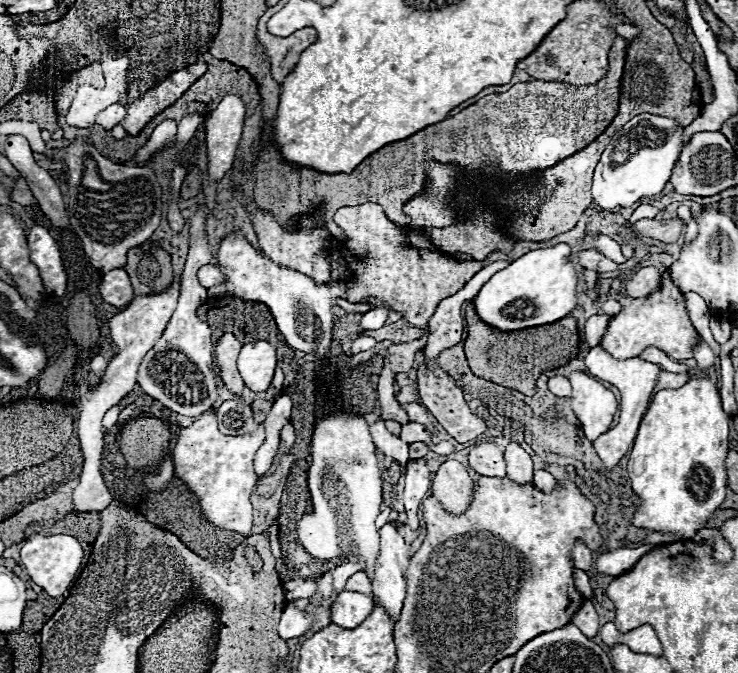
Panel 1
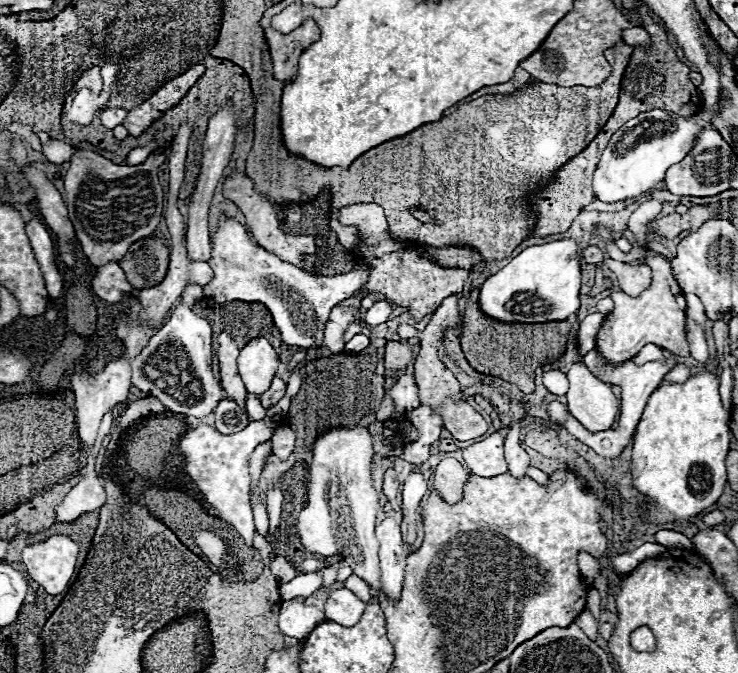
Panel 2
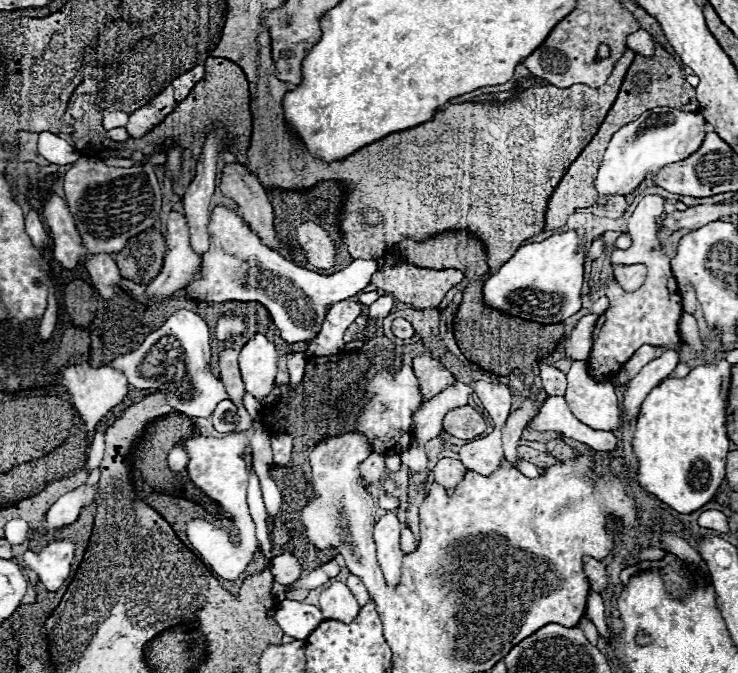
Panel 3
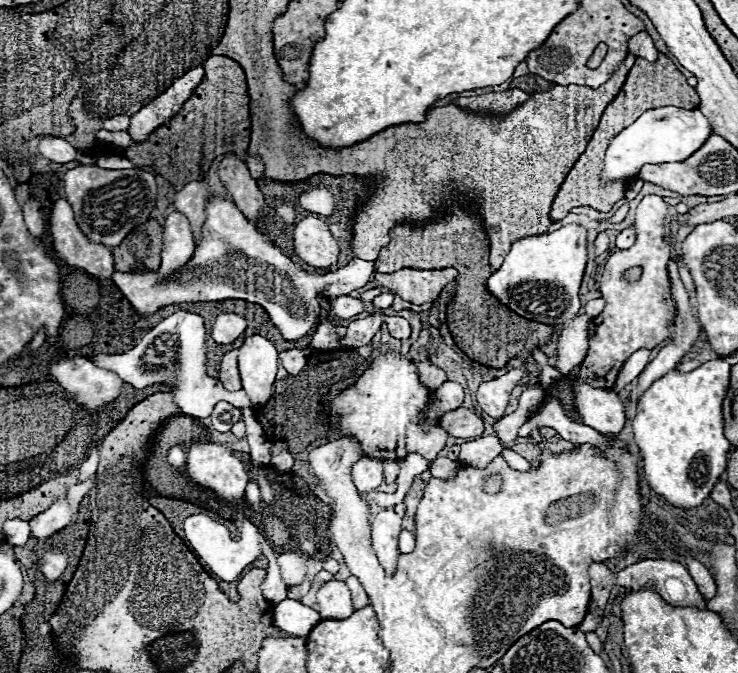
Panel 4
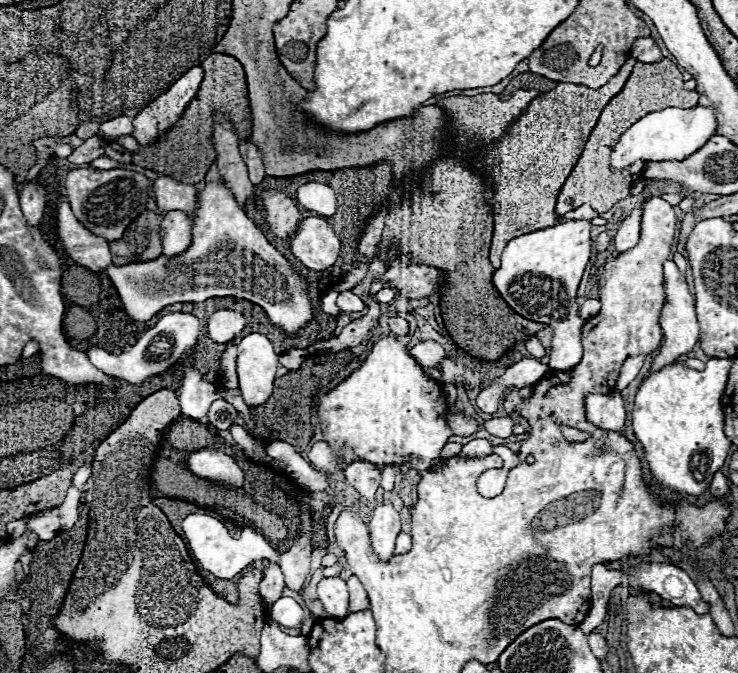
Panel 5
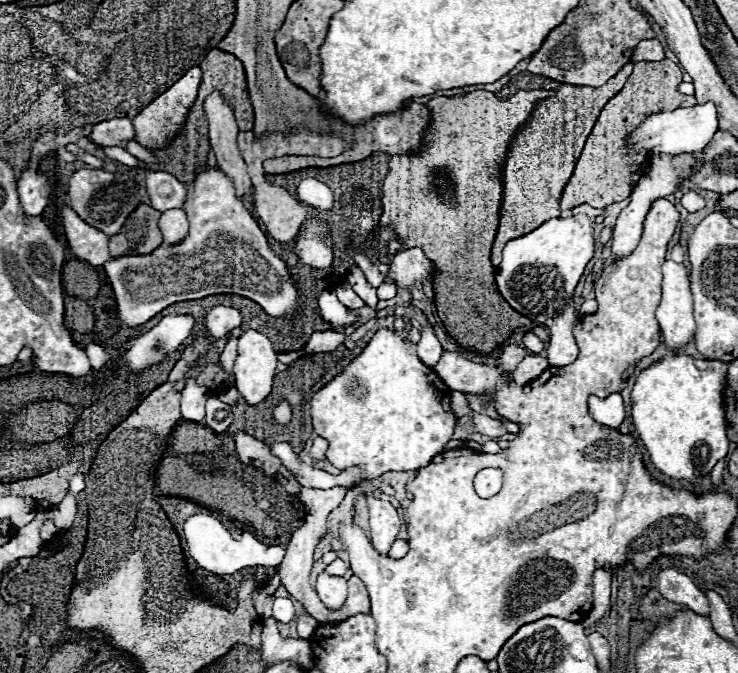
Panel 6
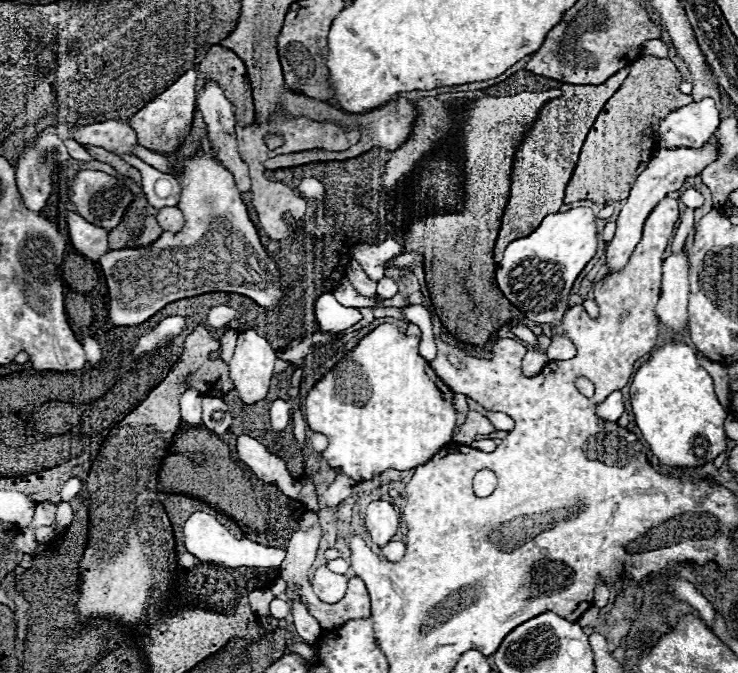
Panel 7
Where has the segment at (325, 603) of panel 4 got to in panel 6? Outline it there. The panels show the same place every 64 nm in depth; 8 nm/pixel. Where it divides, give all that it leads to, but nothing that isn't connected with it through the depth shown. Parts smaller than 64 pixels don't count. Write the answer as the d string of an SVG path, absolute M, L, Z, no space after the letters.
M322 572L322 574L318 574L318 580L316 580L316 592L328 608L336 610L346 600L346 578L330 576L330 574Z

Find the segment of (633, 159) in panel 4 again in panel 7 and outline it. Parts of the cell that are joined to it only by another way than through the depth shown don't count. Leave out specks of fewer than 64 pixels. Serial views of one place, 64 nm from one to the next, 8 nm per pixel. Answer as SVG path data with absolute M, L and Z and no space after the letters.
M704 98L670 112L654 128L658 148L700 148L720 126L720 112L714 98Z

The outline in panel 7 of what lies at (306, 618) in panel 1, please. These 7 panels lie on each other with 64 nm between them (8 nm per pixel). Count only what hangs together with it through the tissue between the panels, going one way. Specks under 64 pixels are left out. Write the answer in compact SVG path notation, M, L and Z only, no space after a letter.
M274 598L274 600L270 602L270 614L272 614L274 618L282 620L282 618L286 618L286 616L290 614L290 604L284 602L284 600L280 600L280 598Z

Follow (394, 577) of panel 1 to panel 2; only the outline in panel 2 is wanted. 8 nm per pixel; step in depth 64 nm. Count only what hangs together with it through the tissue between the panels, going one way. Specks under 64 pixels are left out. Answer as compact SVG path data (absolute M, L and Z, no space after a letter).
M384 518L376 524L376 538L380 542L380 570L382 590L390 598L398 598L404 582L404 566L410 550L402 542L400 524L394 518Z

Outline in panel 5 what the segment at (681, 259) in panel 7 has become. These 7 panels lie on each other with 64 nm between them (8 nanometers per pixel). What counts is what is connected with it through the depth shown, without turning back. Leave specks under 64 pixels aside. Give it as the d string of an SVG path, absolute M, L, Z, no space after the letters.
M674 262L664 264L664 294L666 294L666 302L660 312L660 326L664 330L664 344L662 344L662 350L656 356L650 372L656 372L656 370L676 362L680 354L690 352L692 346L698 342L698 334L700 334L696 314L694 314L694 298L690 294L686 278L682 276L682 272L678 270L678 266Z

